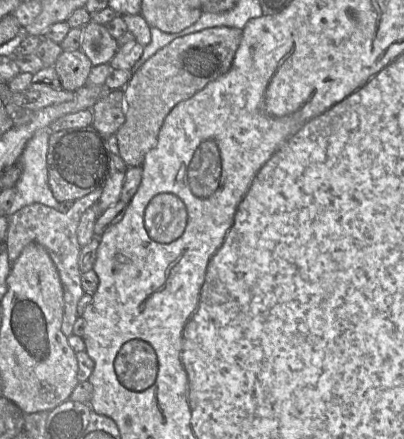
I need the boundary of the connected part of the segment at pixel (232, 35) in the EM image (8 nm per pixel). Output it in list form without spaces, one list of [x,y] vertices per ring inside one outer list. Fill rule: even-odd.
[[[210,27],[179,37],[158,50],[135,73],[123,88],[125,95],[125,122],[116,132],[121,158],[128,167],[139,167],[146,154],[157,144],[158,134],[169,112],[180,102],[189,99],[229,71],[242,39],[242,30],[235,27]]]

